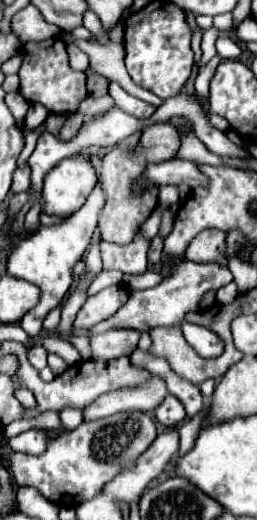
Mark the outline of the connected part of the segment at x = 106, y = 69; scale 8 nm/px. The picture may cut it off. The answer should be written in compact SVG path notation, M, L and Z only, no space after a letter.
M68 34L64 37L64 41L66 44L74 43L79 49L82 49L90 57L90 69L94 69L98 75L104 75L110 81L118 81L130 95L134 95L154 107L158 107L162 103L156 95L152 95L148 91L144 91L142 87L138 87L136 83L132 83L132 79L124 67L124 47L122 45L108 43L108 45L100 47L98 43L74 40Z

